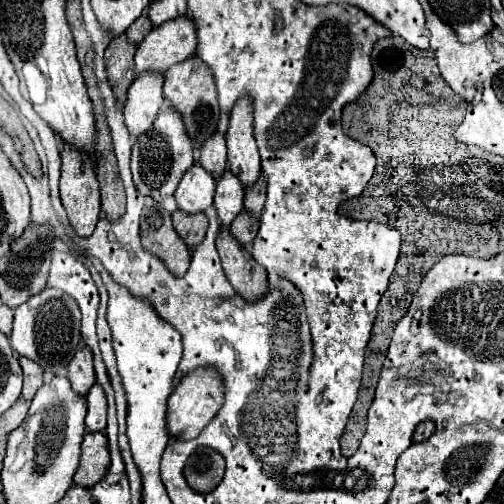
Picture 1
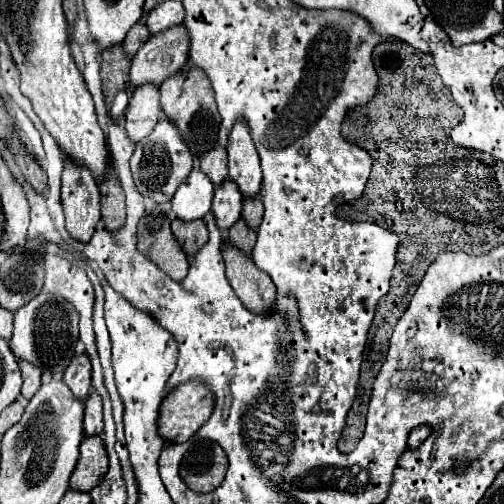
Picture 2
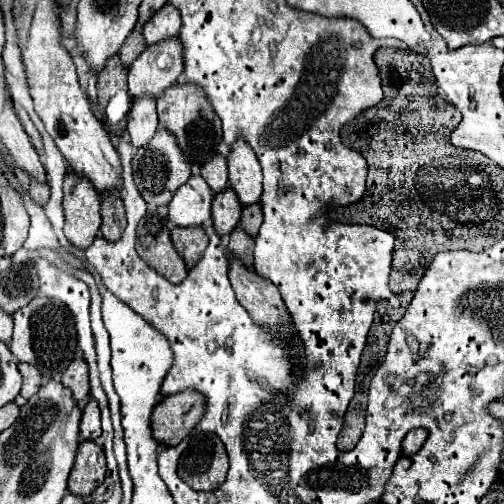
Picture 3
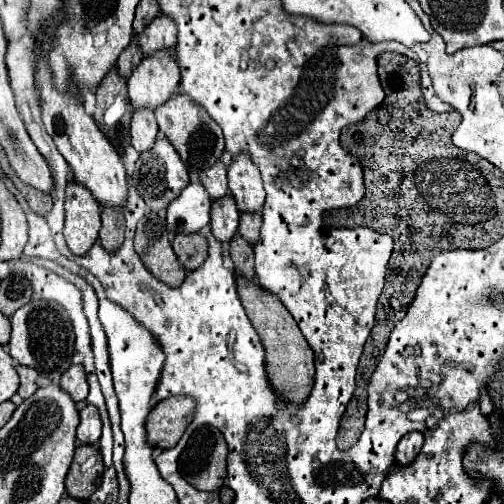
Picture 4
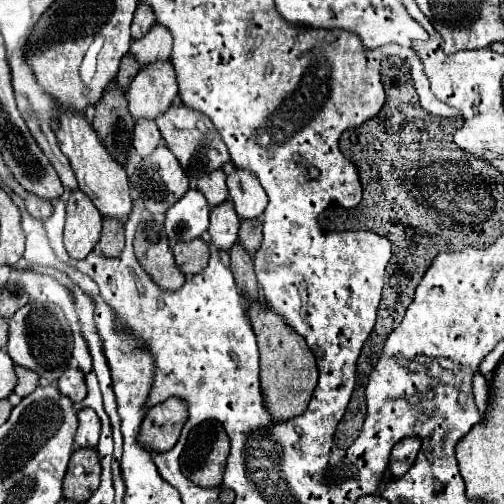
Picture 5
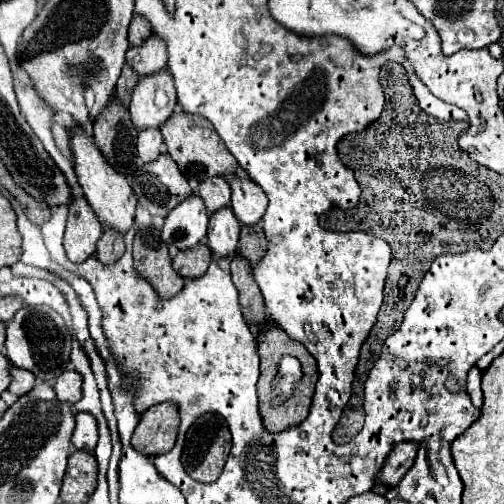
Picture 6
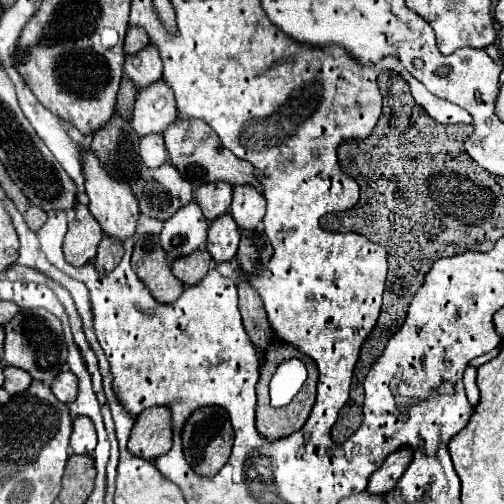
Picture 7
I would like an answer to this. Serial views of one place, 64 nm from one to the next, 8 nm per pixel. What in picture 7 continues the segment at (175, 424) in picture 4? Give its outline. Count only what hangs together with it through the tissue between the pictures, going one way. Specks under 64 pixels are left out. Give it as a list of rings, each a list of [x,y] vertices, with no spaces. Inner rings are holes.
[[[156,406],[146,408],[142,414],[138,414],[128,440],[128,450],[134,456],[154,460],[166,454],[170,446],[172,446],[172,424],[168,408]]]

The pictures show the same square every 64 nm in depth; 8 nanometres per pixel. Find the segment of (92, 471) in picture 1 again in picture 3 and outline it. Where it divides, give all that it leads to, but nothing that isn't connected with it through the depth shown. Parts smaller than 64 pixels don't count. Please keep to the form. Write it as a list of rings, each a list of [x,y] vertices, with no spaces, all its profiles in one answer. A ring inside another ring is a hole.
[[[92,440],[82,442],[68,478],[68,490],[76,496],[86,498],[94,492],[94,488],[100,486],[104,474],[106,474],[106,458],[102,448]],[[92,454],[96,454],[96,460],[90,460]]]

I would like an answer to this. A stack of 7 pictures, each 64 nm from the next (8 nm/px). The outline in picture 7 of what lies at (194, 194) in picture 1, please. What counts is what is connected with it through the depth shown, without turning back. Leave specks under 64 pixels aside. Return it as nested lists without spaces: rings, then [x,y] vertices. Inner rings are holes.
[[[196,202],[180,208],[170,220],[164,222],[160,232],[160,244],[172,258],[188,256],[206,242],[206,218]]]

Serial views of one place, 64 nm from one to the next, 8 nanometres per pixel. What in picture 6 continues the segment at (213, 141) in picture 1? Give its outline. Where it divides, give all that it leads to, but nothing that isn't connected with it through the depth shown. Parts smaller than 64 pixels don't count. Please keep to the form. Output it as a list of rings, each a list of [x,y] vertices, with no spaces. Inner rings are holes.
[[[224,178],[204,180],[198,188],[198,196],[204,200],[208,212],[216,212],[230,204],[230,186]]]

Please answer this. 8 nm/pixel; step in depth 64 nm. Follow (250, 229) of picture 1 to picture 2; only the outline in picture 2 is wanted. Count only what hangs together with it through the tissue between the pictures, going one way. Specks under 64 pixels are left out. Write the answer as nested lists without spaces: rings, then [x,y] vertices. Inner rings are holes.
[[[238,220],[230,230],[228,230],[228,242],[238,248],[240,252],[244,252],[246,256],[250,256],[254,242],[256,242],[256,232],[250,230],[242,220]]]

